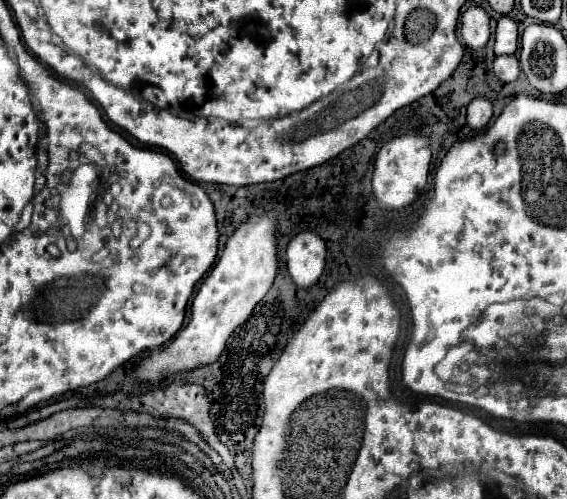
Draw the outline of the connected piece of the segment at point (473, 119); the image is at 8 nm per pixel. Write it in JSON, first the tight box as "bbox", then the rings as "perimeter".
{"bbox":[467,97,493,131],"perimeter":[[[477,97],[469,107],[467,107],[467,125],[475,131],[481,131],[487,127],[489,119],[491,119],[493,111],[491,111],[491,101]]]}

